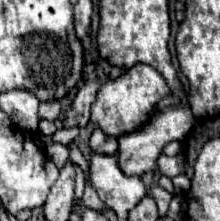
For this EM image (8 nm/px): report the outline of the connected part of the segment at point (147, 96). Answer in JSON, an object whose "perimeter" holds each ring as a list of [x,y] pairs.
{"perimeter":[[[138,64],[130,70],[126,70],[118,80],[108,80],[98,90],[96,102],[92,104],[90,120],[94,124],[98,124],[108,136],[122,136],[122,134],[132,132],[138,126],[142,126],[148,120],[154,104],[168,94],[170,94],[170,90],[168,90],[164,78],[152,66]]]}

